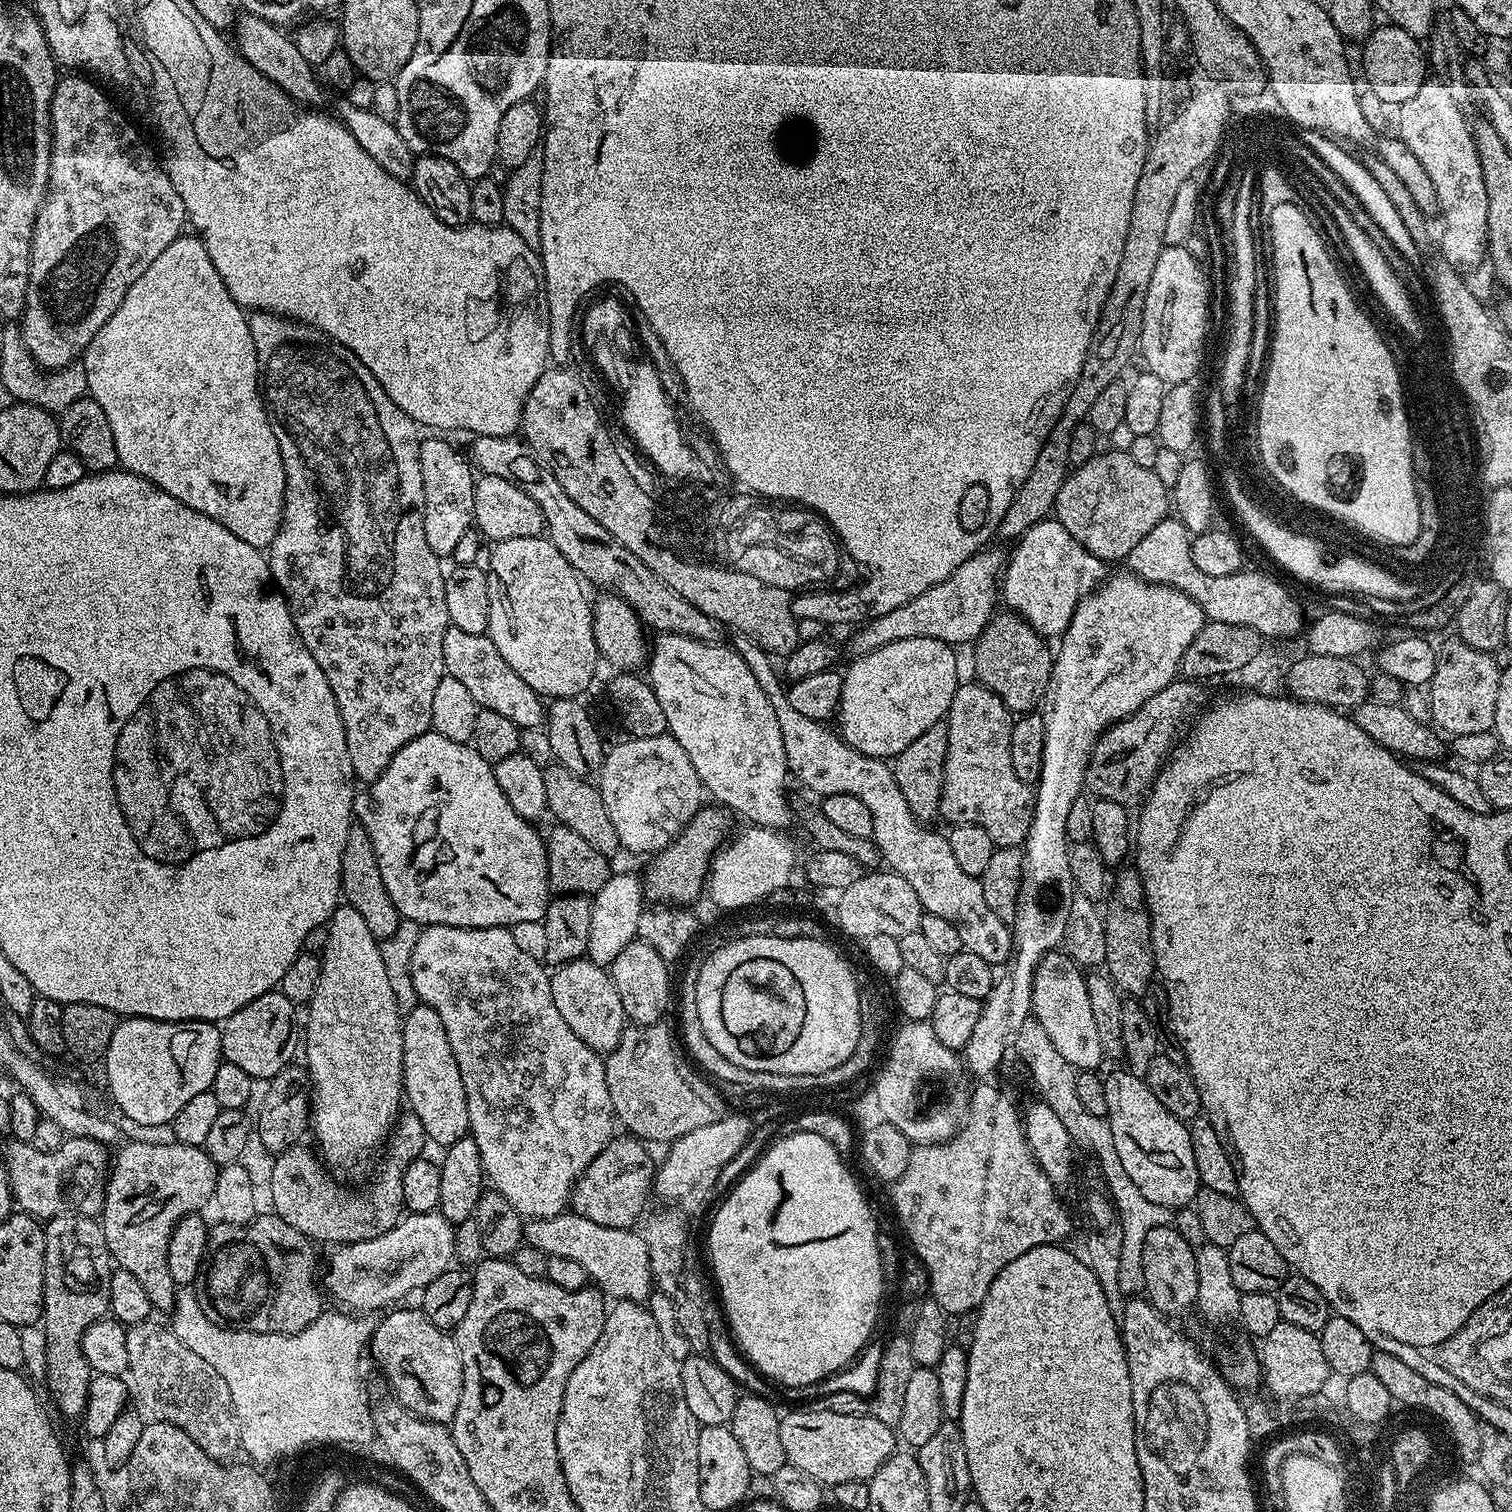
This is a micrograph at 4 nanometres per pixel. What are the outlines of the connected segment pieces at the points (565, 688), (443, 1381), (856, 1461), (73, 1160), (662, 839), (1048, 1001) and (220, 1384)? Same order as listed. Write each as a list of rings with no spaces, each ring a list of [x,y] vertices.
[[[543,535],[497,540],[491,547],[492,557],[489,558],[488,564],[486,563],[488,585],[490,586],[490,622],[486,635],[494,642],[494,646],[498,646],[498,654],[502,654],[502,658],[506,658],[506,663],[513,668],[514,674],[518,674],[518,678],[522,678],[522,682],[526,682],[526,686],[533,688],[542,698],[566,700],[583,697],[583,692],[591,686],[592,679],[596,676],[596,660],[598,661],[592,626],[593,605],[590,600],[588,604],[588,596],[584,593],[585,581],[580,573],[574,570],[574,566],[570,566],[570,562],[566,562],[566,558],[562,558],[562,554],[552,545],[552,541]]]
[[[397,1307],[389,1311],[385,1320],[381,1319],[376,1326],[376,1332],[370,1341],[370,1356],[376,1359],[381,1368],[383,1379],[388,1381],[389,1389],[396,1401],[409,1408],[415,1416],[429,1420],[435,1424],[451,1425],[454,1414],[458,1410],[458,1398],[462,1398],[462,1358],[458,1354],[455,1335],[449,1334],[445,1329],[434,1326],[430,1318],[419,1307]]]
[[[784,1412],[780,1418],[782,1450],[786,1450],[789,1464],[810,1474],[819,1484],[831,1486],[838,1482],[863,1480],[868,1482],[898,1448],[898,1436],[886,1422],[878,1422],[871,1414],[855,1416],[852,1412]]]
[[[68,1136],[53,1152],[38,1150],[26,1140],[11,1139],[4,1148],[2,1162],[7,1166],[15,1207],[41,1222],[69,1214],[99,1217],[104,1210],[110,1171],[108,1151],[104,1144],[90,1137]]]
[[[645,734],[629,737],[605,753],[603,766],[598,773],[598,787],[610,822],[617,831],[621,847],[636,854],[655,854],[664,849],[688,824],[690,818],[703,805],[703,784],[690,762],[689,755],[672,736]]]
[[[1063,951],[1048,952],[1036,968],[1032,987],[1032,1010],[1035,1019],[1050,1037],[1058,1054],[1077,1071],[1095,1071],[1104,1060],[1091,1003],[1086,993],[1087,977],[1083,969]]]
[[[147,1320],[142,1323],[131,1324],[125,1329],[127,1334],[126,1352],[129,1355],[129,1361],[127,1363],[128,1385],[133,1401],[135,1402],[136,1400],[138,1404],[136,1405],[136,1411],[143,1418],[145,1423],[164,1421],[167,1424],[178,1426],[180,1430],[189,1434],[190,1438],[193,1438],[194,1442],[197,1442],[198,1446],[201,1446],[206,1454],[209,1454],[212,1458],[221,1462],[229,1461],[233,1457],[231,1455],[235,1451],[238,1452],[240,1448],[240,1422],[237,1418],[236,1407],[233,1404],[233,1395],[230,1394],[229,1384],[222,1378],[222,1374],[214,1369],[214,1366],[210,1365],[210,1362],[207,1362],[206,1358],[199,1357],[198,1354],[194,1353],[194,1350],[190,1349],[190,1346],[186,1346],[186,1344],[172,1332],[171,1327],[168,1327],[167,1325],[162,1326],[154,1321],[155,1320]]]

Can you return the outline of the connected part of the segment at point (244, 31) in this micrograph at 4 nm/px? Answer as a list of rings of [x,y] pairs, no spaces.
[[[244,14],[241,17],[241,20],[237,19],[234,24],[236,51],[246,58],[246,62],[250,62],[250,66],[254,66],[254,70],[258,70],[270,82],[277,84],[291,100],[305,106],[319,105],[316,103],[320,100],[321,81],[314,68],[302,58],[295,39],[291,35],[287,36],[284,33],[287,31],[281,25],[271,24],[257,16]]]

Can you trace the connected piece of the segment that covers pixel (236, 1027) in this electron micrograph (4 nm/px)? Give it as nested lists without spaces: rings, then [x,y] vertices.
[[[278,990],[262,994],[262,998],[254,998],[254,1002],[242,1006],[242,1010],[230,1014],[230,1018],[223,1021],[220,1028],[220,1051],[223,1059],[229,1064],[246,1070],[246,1074],[250,1074],[253,1081],[267,1082],[271,1080],[283,1068],[289,1067],[293,1063],[292,1055],[295,1052],[297,1055],[298,1020],[296,1024],[296,1012],[298,1012],[297,1005],[292,1004],[290,998],[286,998]]]

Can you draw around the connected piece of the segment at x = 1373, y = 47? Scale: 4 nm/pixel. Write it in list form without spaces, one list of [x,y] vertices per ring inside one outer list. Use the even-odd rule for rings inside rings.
[[[1385,23],[1385,28],[1376,26],[1363,41],[1364,76],[1368,79],[1367,91],[1378,94],[1385,102],[1394,102],[1402,106],[1418,90],[1422,90],[1426,79],[1426,52],[1417,37],[1406,34],[1396,24]]]

